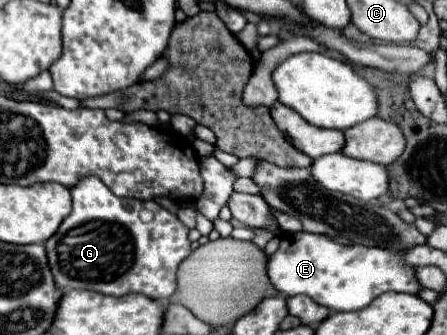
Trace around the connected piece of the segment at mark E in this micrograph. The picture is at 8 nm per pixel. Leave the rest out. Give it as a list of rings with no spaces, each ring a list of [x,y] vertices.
[[[283,234],[279,250],[269,258],[271,284],[287,294],[311,296],[315,302],[331,308],[333,312],[361,310],[383,292],[415,294],[421,286],[415,280],[415,270],[403,264],[401,252],[367,246],[345,246],[321,234]]]

